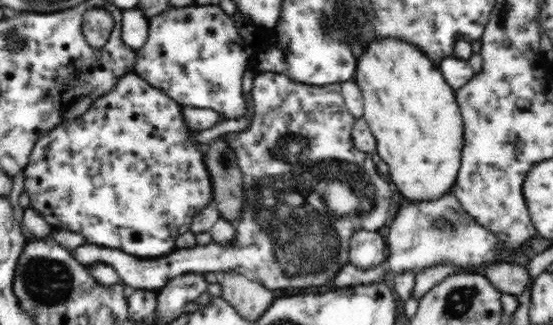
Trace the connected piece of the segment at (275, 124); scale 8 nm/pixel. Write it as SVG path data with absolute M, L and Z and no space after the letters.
M257 71L250 93L253 104L248 128L226 135L226 142L237 156L242 171L243 192L245 192L245 205L241 217L237 222L232 222L238 232L233 242L218 245L211 241L209 245L176 249L166 256L157 258L139 258L120 249L85 243L75 251L71 251L75 260L85 267L95 262L109 264L129 291L137 289L159 291L170 279L184 273L206 274L230 270L242 270L272 291L289 289L289 287L311 287L311 285L323 287L330 283L339 269L348 264L347 247L351 235L359 229L369 232L383 231L389 219L393 191L389 183L375 169L376 156L355 149L352 129L356 117L353 117L348 110L344 85L341 83L307 85L293 81L285 73Z

